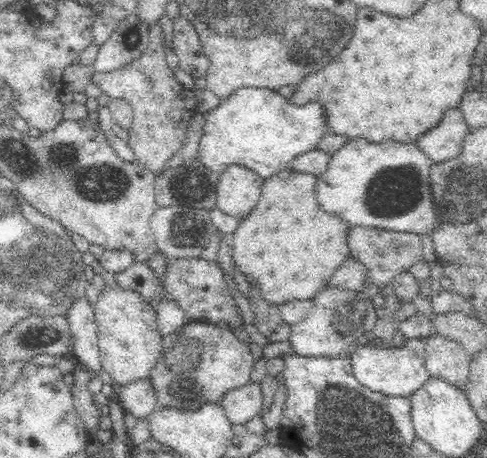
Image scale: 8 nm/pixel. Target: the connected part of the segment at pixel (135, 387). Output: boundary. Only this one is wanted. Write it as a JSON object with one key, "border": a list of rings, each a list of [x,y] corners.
{"border":[[[149,378],[122,385],[118,403],[136,416],[148,417],[158,407],[157,393]]]}

